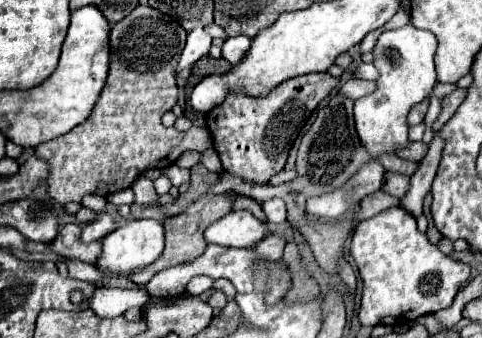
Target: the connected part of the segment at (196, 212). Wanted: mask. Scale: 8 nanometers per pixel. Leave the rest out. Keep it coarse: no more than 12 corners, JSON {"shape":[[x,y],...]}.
{"shape":[[203,195],[167,217],[163,255],[123,277],[145,285],[159,269],[197,259],[205,227],[231,211],[227,195]]}

